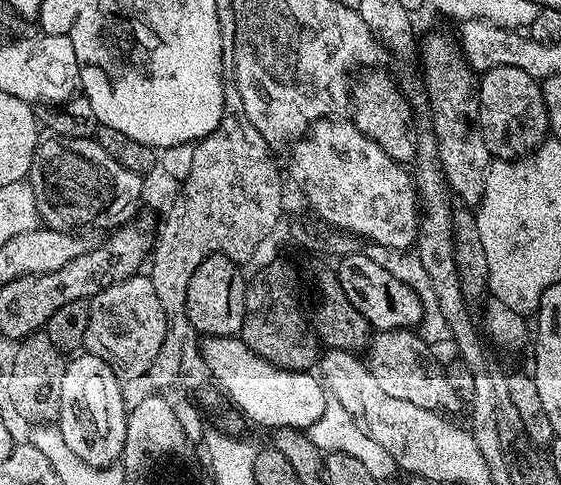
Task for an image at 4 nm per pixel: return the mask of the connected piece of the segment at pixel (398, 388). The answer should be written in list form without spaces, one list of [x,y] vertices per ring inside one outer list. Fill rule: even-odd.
[[[395,328],[394,330],[386,330],[385,332],[377,331],[375,335],[369,339],[368,347],[366,349],[366,363],[370,370],[370,374],[374,374],[374,379],[378,382],[378,386],[382,386],[382,390],[386,390],[386,394],[391,394],[393,398],[399,398],[401,402],[410,402],[413,406],[422,406],[431,412],[440,412],[443,410],[445,413],[453,414],[452,412],[456,412],[462,407],[461,398],[458,394],[454,394],[454,386],[450,386],[450,378],[446,378],[446,374],[444,373],[444,364],[441,363],[441,361],[436,361],[436,356],[432,352],[434,351],[427,341],[415,331],[407,328]]]

